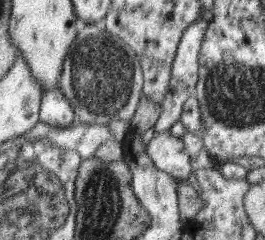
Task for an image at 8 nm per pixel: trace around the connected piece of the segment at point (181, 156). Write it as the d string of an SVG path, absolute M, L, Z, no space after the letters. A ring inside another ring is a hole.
M170 130L154 133L154 138L145 148L148 157L154 162L155 168L170 173L177 180L193 177L191 156L180 138L171 135Z

